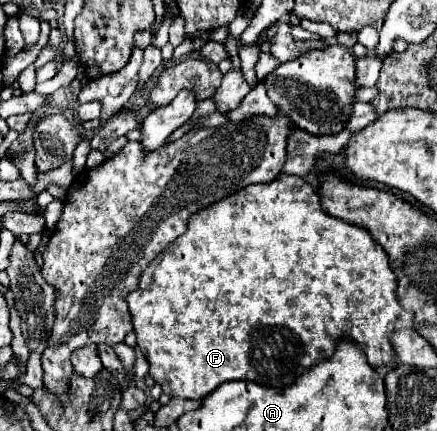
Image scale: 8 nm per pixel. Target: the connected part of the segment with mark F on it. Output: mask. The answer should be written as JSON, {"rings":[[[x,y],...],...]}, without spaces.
{"rings":[[[279,174],[273,182],[267,184],[251,184],[247,188],[215,202],[215,206],[207,206],[207,210],[199,210],[199,214],[191,216],[191,222],[187,222],[185,234],[181,234],[163,254],[159,254],[151,264],[143,270],[139,278],[137,290],[133,290],[127,296],[129,312],[131,312],[131,322],[133,330],[137,334],[137,348],[145,354],[149,362],[149,376],[163,388],[167,396],[179,396],[187,400],[203,400],[209,396],[219,384],[229,382],[229,380],[251,380],[261,386],[273,386],[273,388],[285,388],[295,382],[297,374],[303,374],[305,368],[311,368],[317,362],[329,360],[335,344],[347,336],[351,338],[359,348],[365,350],[369,364],[373,368],[389,364],[395,360],[393,346],[389,344],[389,334],[395,329],[405,329],[413,327],[414,314],[407,311],[397,302],[397,278],[389,268],[387,254],[385,250],[371,238],[371,234],[365,228],[347,224],[339,218],[333,218],[325,214],[319,206],[319,194],[315,188],[311,188],[303,178],[299,176],[289,176],[289,174]]]}

